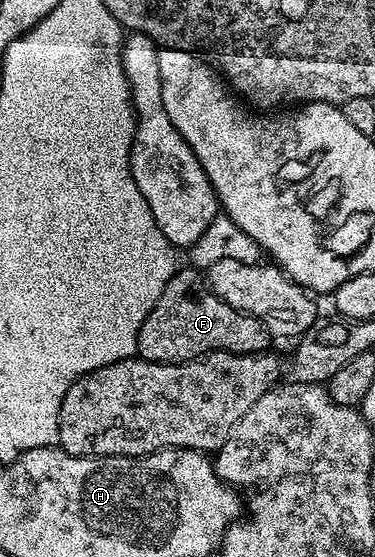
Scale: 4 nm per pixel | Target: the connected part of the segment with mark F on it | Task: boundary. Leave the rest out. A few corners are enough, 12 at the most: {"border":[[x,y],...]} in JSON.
{"border":[[181,268],[145,316],[137,354],[194,362],[262,354],[261,320]]}

